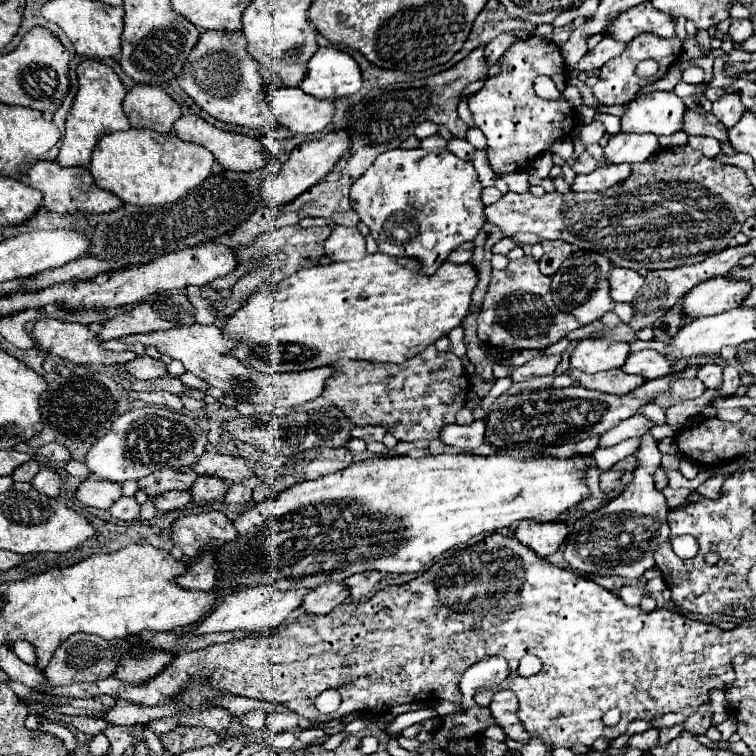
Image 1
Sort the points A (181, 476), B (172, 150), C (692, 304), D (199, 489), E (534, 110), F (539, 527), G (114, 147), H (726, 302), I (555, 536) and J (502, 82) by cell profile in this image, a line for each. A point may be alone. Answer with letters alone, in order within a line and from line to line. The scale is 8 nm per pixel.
A
B G
C H
D
E J
F I

